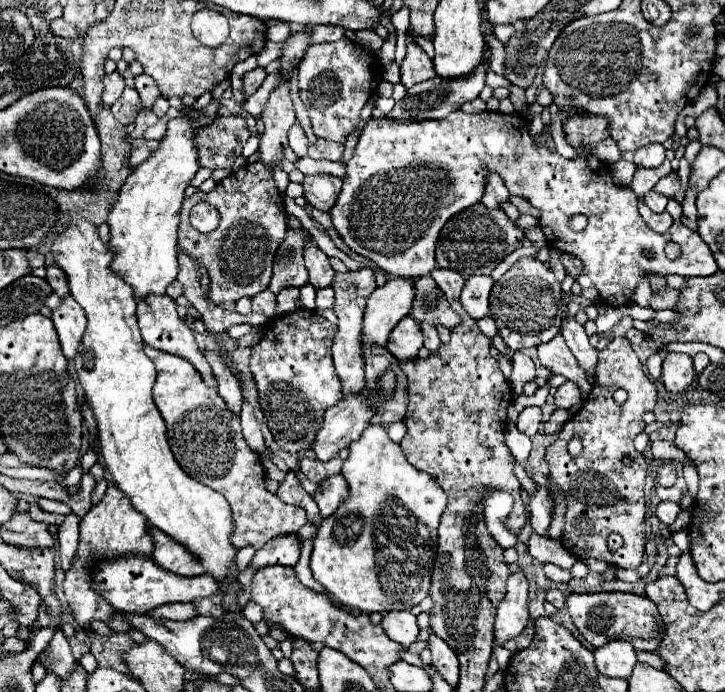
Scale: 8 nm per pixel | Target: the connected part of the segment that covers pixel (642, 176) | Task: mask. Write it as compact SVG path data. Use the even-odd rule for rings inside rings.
M665 160L659 168L643 168L643 166L637 166L635 174L633 174L633 182L631 182L631 190L637 194L637 196L643 196L647 194L659 178L663 178L665 174L671 172L671 162Z

